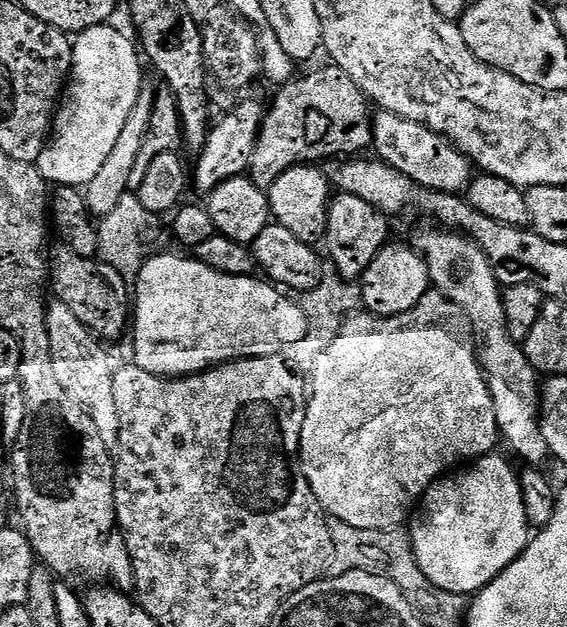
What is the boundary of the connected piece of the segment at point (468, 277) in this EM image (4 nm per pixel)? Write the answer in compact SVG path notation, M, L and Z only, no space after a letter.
M436 226L425 228L428 228L425 232L417 234L414 247L426 262L431 287L444 295L445 300L459 306L472 325L480 367L484 369L488 389L494 398L494 412L503 443L508 443L525 460L525 465L543 465L550 453L540 425L542 384L534 366L527 361L523 347L508 336L502 286L496 281L486 254L473 240Z

